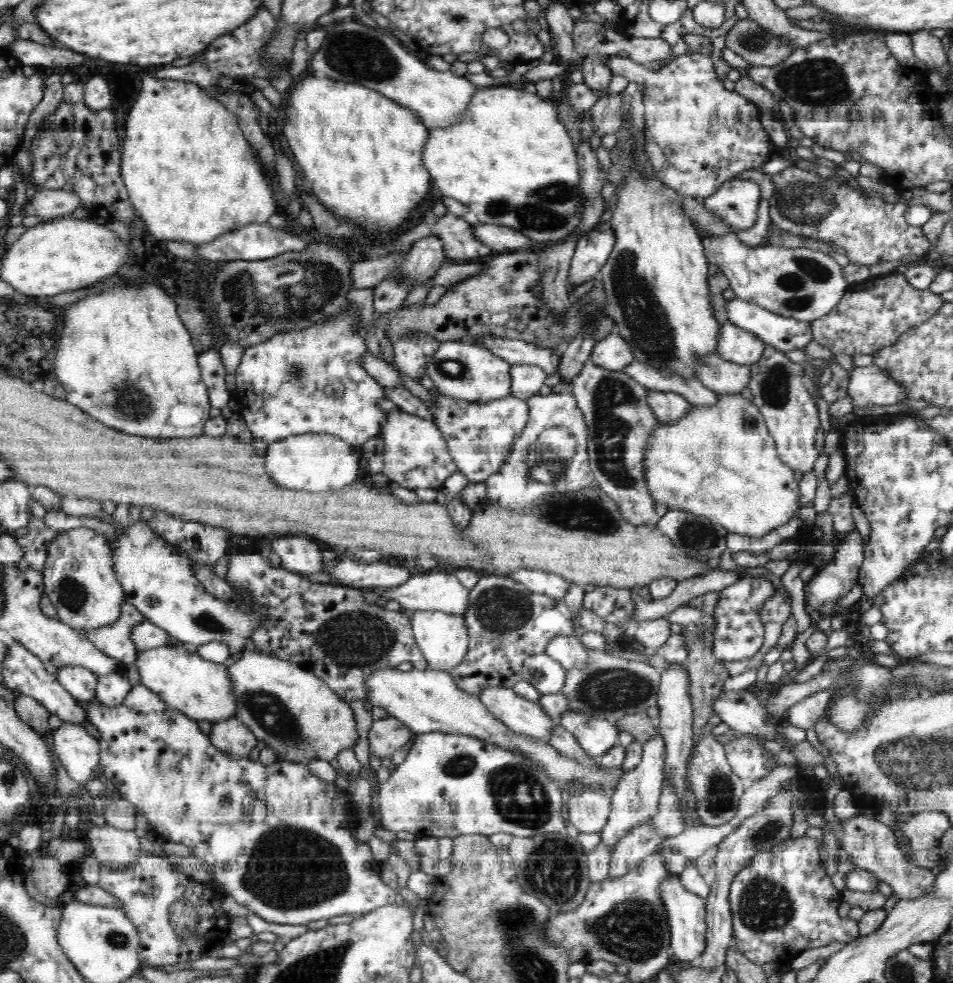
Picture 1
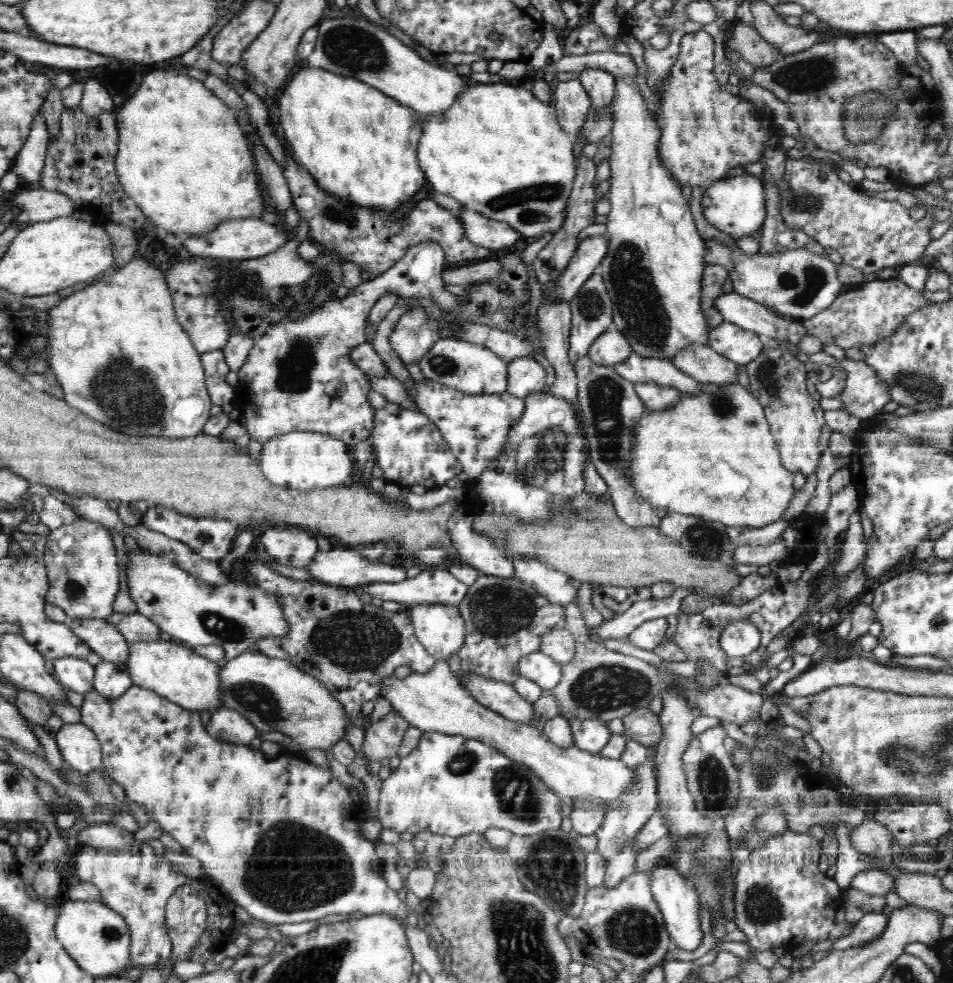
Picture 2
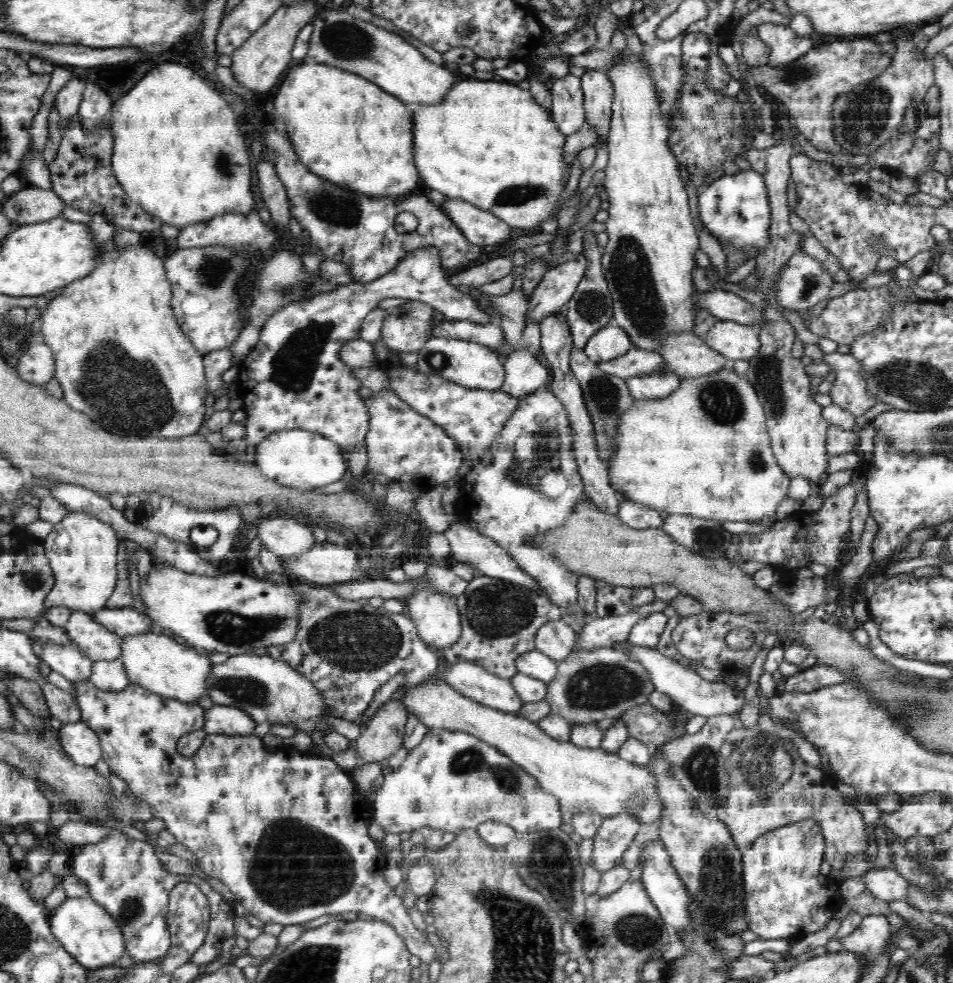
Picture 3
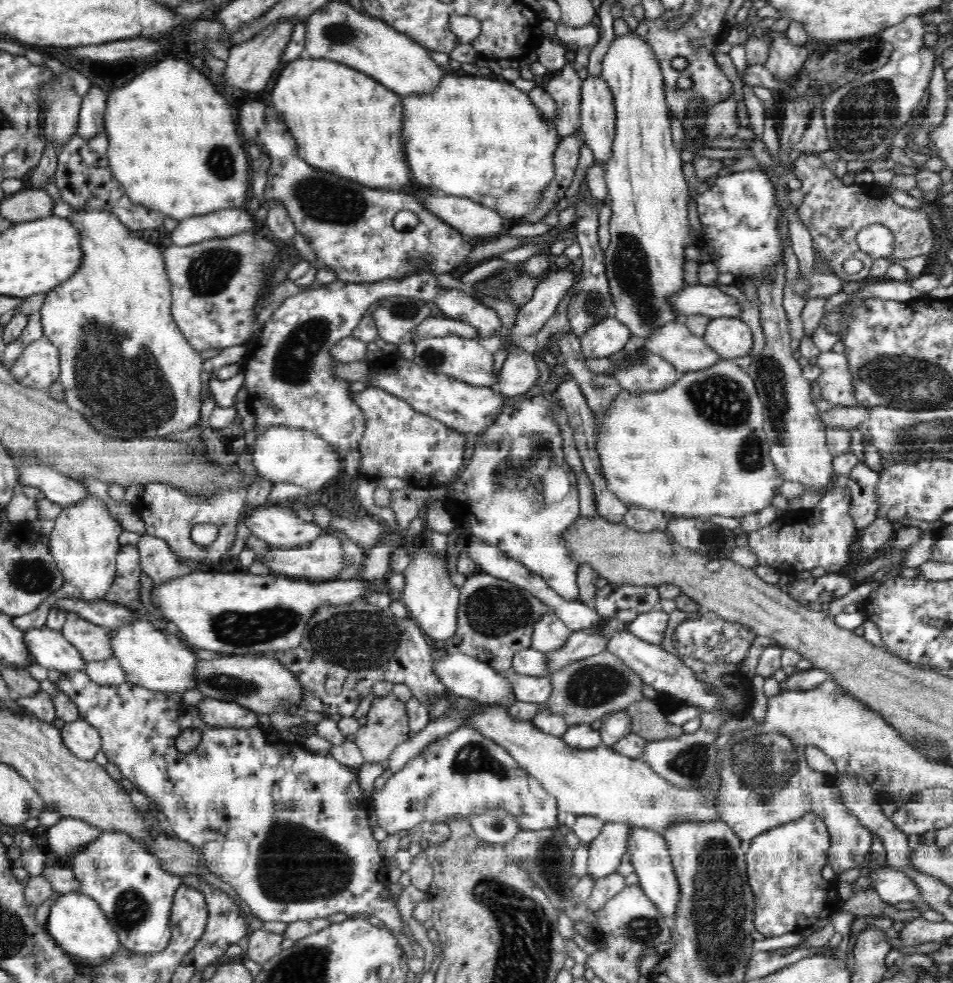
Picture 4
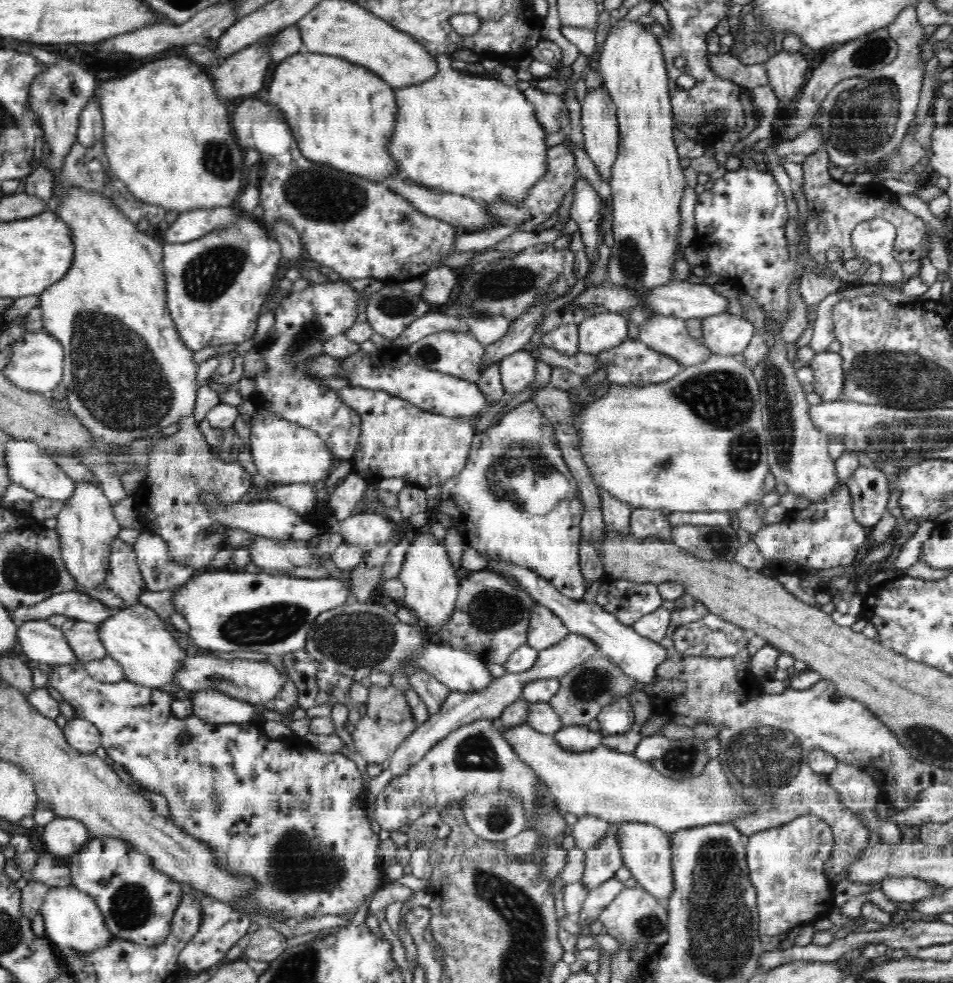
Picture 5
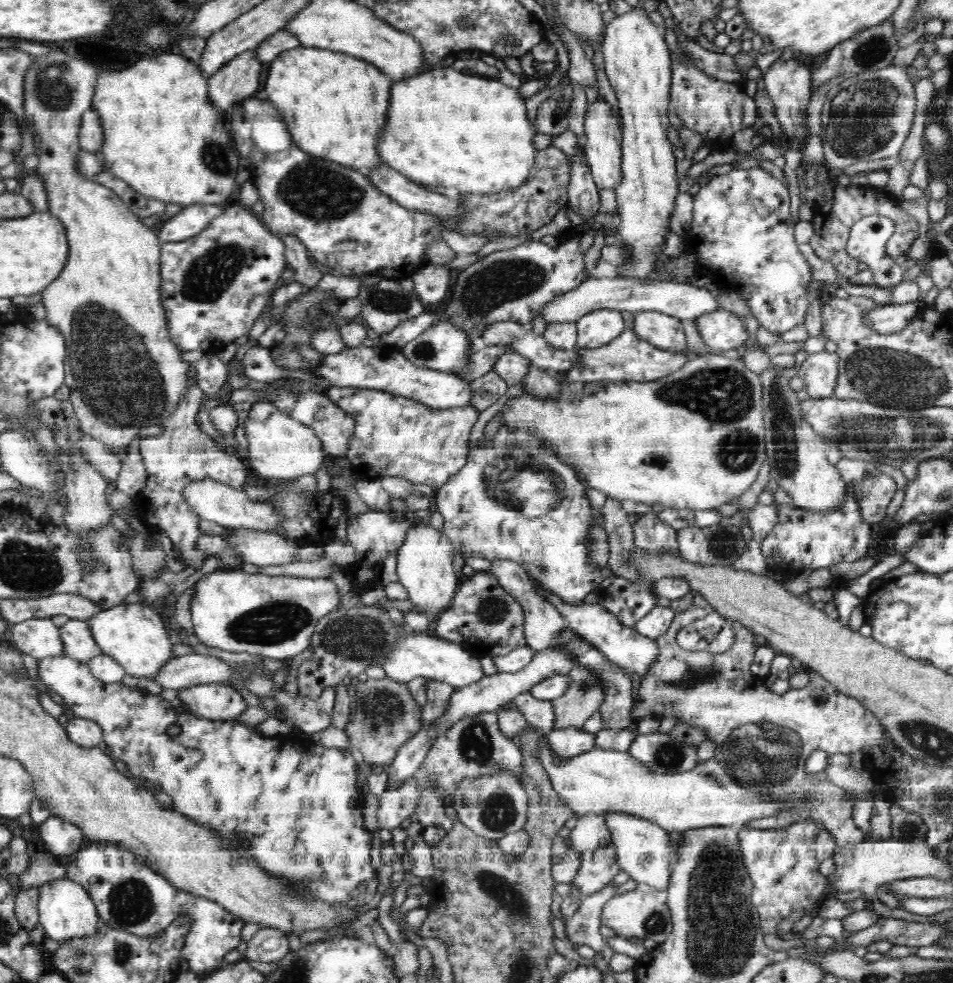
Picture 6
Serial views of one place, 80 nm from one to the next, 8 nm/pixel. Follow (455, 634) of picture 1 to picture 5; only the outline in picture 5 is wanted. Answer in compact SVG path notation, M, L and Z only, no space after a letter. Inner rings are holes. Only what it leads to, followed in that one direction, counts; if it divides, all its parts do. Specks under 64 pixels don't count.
M430 534L416 536L414 544L410 546L410 550L406 554L406 560L403 560L398 578L406 587L403 606L409 608L418 618L419 626L432 628L434 632L440 633L441 626L453 612L453 606L456 604L459 594L460 580L456 576L456 572L457 570L454 570L450 564L450 559L442 544L438 544L438 541Z

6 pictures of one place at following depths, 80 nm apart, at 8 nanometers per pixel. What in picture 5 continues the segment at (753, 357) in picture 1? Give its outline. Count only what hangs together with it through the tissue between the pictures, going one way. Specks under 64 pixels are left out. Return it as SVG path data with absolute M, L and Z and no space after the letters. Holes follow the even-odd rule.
M717 313L701 320L702 342L713 354L743 354L756 331L753 324L732 314Z

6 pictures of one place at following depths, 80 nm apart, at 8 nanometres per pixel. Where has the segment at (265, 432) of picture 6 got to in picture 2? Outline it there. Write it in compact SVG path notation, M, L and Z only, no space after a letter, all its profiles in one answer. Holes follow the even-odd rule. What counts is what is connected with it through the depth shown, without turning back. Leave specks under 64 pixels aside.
M296 430L281 436L276 436L263 445L262 455L259 461L264 476L272 484L284 488L309 491L310 489L338 487L355 482L355 478L352 475L355 465L352 449L336 438L322 435L318 432L298 432Z

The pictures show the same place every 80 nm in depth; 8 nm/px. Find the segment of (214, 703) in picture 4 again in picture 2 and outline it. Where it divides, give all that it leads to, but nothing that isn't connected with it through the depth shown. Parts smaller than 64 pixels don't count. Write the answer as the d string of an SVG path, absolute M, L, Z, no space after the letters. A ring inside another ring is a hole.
M218 708L212 712L207 726L208 734L232 744L250 744L256 738L255 725L232 708Z

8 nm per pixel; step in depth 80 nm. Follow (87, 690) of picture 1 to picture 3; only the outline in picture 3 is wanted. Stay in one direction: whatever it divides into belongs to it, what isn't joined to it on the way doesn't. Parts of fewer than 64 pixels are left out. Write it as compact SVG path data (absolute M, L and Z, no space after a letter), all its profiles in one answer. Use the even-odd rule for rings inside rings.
M35 642L35 648L37 654L42 659L42 663L47 664L51 670L59 672L73 684L78 682L84 682L84 680L90 679L93 660L90 660L82 651L70 646L69 644L43 644L43 642Z

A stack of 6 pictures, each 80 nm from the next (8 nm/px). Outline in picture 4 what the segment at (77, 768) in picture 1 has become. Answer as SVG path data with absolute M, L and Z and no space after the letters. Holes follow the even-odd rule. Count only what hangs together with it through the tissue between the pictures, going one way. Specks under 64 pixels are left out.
M78 719L66 723L61 729L63 743L80 760L94 760L101 750L101 736L89 722Z

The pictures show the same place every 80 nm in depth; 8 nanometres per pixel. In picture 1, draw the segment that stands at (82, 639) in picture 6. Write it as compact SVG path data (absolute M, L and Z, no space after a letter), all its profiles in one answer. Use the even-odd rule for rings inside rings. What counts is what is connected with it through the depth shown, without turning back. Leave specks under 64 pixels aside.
M126 600L120 611L122 614L116 622L84 629L84 634L98 651L102 651L109 658L116 659L117 662L127 664L135 661L138 652L129 633L132 632L134 624L146 618Z

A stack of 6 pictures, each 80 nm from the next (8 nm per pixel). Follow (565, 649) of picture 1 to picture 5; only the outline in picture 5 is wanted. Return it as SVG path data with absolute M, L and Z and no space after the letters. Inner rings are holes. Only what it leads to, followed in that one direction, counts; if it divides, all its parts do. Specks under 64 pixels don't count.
M532 599L533 605L529 610L528 638L526 644L537 651L554 646L564 640L571 632L551 609Z

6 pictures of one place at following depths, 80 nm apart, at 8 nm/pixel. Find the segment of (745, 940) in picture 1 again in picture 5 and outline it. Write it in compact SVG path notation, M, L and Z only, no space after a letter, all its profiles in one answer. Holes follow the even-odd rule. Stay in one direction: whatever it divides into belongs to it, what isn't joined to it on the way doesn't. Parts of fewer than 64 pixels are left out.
M806 815L800 818L796 818L796 820L792 820L792 822L784 824L784 826L772 828L763 832L754 833L749 837L745 855L747 856L747 868L749 869L749 879L751 880L751 883L753 884L753 887L756 889L757 892L756 906L760 918L760 934L770 936L776 940L777 938L791 931L791 929L793 929L797 924L799 926L802 926L814 923L819 919L825 919L830 917L831 912L835 908L835 904L833 901L832 885L828 880L828 877L825 875L823 866L826 863L826 861L828 861L831 858L833 846L833 833L832 829L830 829L830 826L826 822L823 822L820 818L812 815Z

